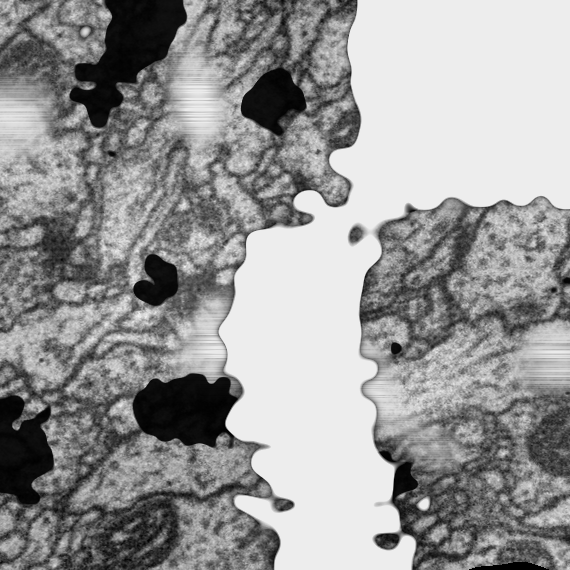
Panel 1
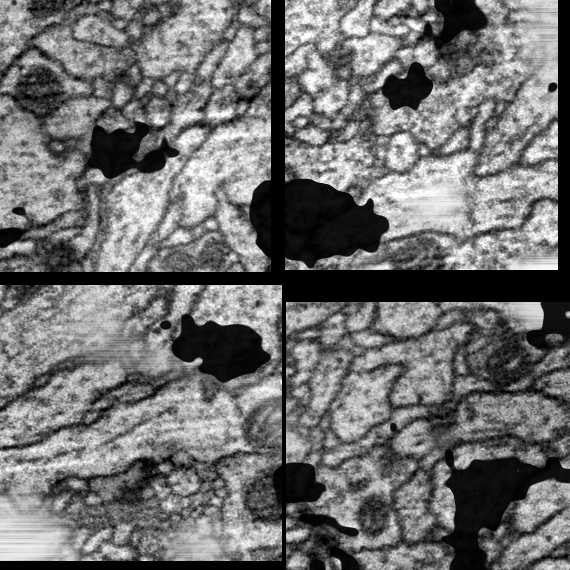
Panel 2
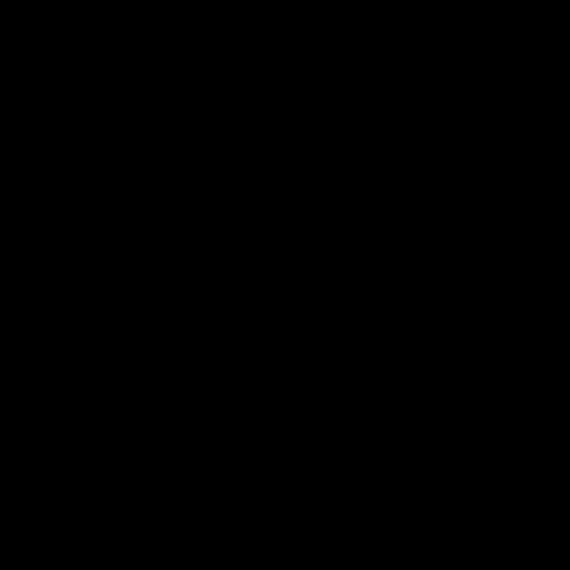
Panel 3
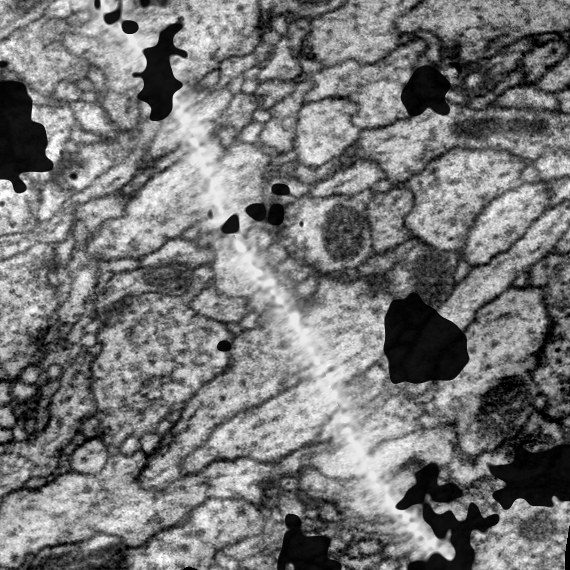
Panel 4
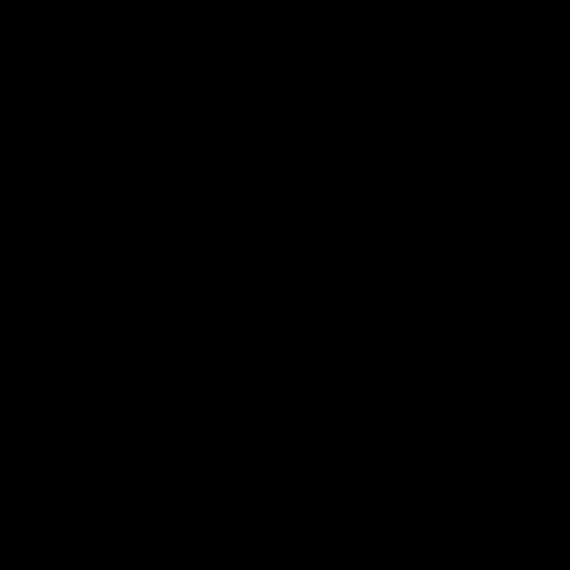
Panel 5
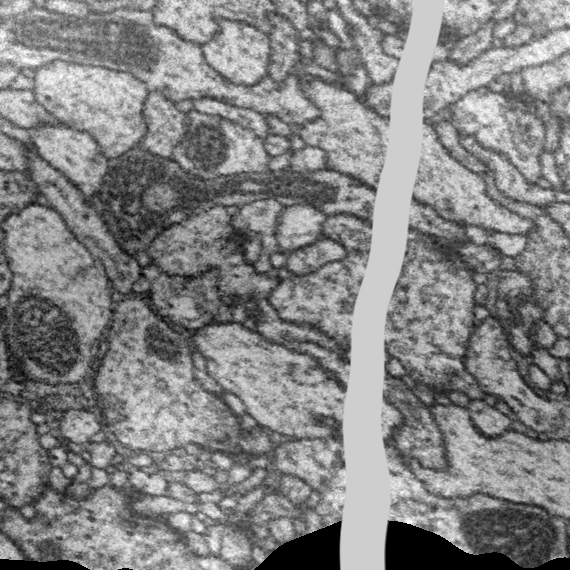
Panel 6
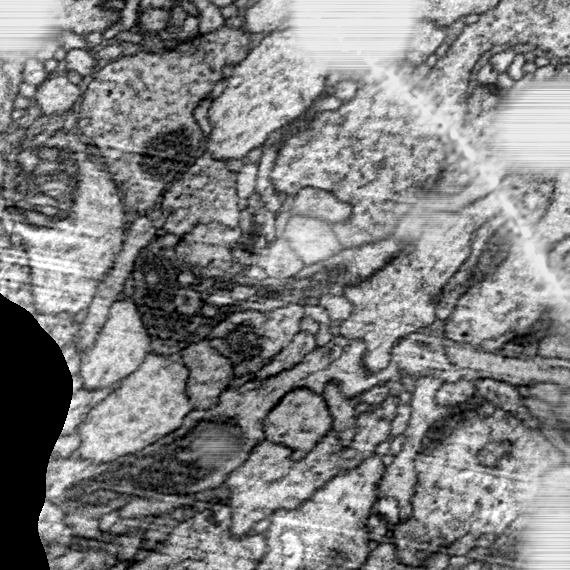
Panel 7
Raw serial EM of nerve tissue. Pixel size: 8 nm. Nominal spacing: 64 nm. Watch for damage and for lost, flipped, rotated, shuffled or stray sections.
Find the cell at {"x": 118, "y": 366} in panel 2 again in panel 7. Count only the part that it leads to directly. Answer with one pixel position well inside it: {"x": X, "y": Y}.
{"x": 272, "y": 84}

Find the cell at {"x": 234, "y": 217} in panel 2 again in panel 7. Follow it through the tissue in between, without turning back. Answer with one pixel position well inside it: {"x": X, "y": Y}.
{"x": 315, "y": 240}

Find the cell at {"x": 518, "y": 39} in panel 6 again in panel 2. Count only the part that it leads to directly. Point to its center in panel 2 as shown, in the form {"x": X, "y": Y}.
{"x": 101, "y": 89}

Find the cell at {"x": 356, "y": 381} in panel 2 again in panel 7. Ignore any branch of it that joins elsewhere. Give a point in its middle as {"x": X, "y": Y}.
{"x": 300, "y": 421}

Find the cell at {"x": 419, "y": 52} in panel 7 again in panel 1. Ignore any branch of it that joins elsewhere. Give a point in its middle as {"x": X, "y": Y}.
{"x": 125, "y": 413}

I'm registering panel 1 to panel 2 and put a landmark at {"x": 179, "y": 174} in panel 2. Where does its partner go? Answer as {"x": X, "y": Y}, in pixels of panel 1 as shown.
{"x": 174, "y": 151}

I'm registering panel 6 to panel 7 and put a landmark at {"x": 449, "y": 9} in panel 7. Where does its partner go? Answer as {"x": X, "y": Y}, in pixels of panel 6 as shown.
{"x": 526, "y": 450}

